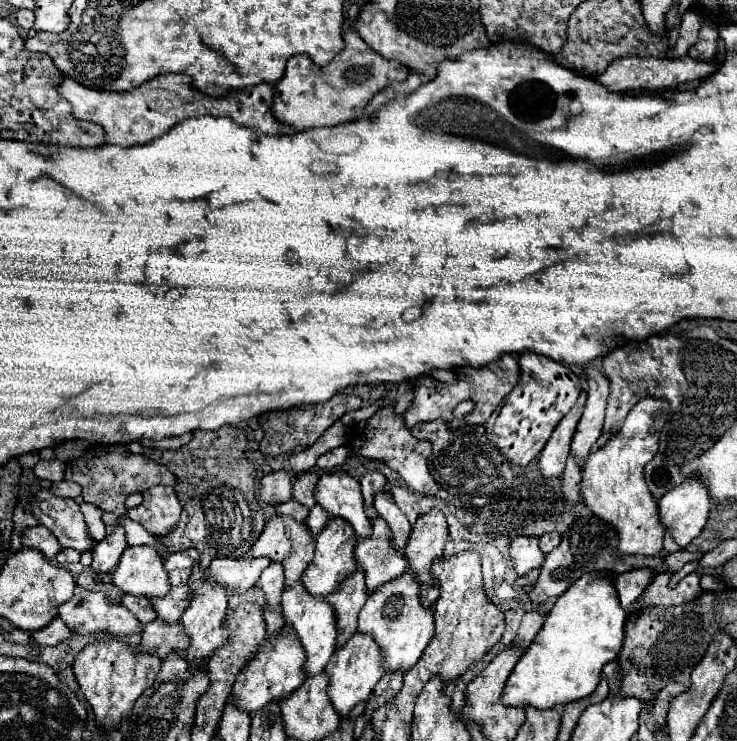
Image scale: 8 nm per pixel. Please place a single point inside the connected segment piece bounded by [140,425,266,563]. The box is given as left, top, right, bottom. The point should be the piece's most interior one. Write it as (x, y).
(222, 515)

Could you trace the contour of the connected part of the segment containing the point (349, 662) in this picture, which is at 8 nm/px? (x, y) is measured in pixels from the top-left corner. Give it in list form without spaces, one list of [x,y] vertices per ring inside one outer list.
[[[356,633],[354,637],[350,637],[350,641],[346,641],[346,645],[342,645],[342,649],[336,649],[324,671],[330,677],[328,697],[340,715],[348,715],[348,711],[356,703],[372,697],[376,683],[384,675],[382,673],[382,657],[378,657],[378,645],[374,645],[374,639],[366,633]]]

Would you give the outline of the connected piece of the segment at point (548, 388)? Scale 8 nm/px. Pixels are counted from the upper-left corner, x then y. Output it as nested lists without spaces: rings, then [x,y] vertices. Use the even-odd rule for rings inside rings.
[[[524,351],[518,359],[520,379],[510,395],[494,409],[486,421],[486,435],[490,443],[498,447],[512,463],[528,465],[546,445],[558,421],[572,409],[580,395],[578,375],[566,365],[556,363],[534,351]]]

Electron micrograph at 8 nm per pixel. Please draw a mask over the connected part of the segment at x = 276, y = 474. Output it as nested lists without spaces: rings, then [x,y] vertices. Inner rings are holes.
[[[272,471],[260,481],[260,499],[276,505],[292,497],[292,477],[286,471]]]

